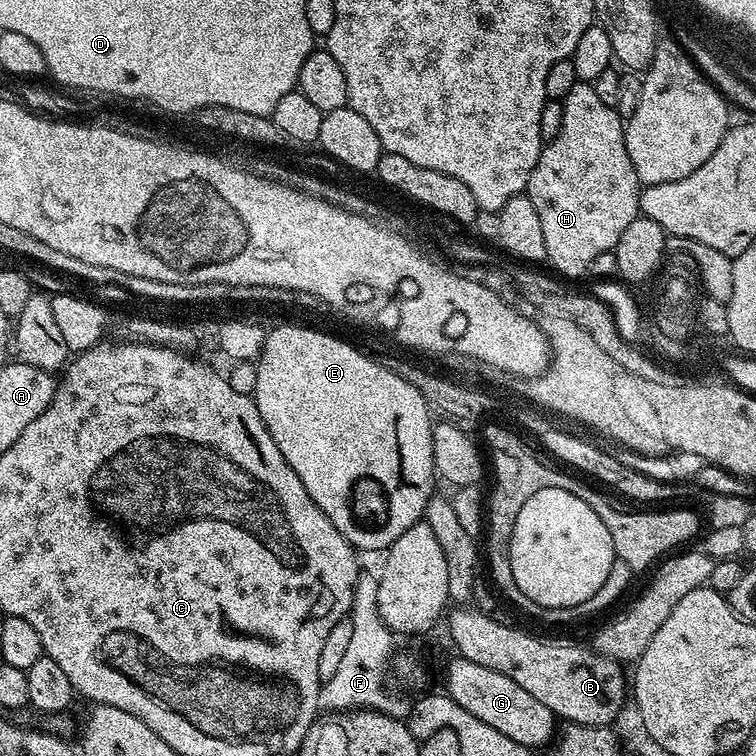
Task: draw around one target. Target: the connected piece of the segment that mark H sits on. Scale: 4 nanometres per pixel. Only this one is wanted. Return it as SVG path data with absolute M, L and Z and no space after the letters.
M578 82L572 87L570 94L566 94L566 98L562 103L564 105L562 110L562 130L558 130L558 138L547 141L541 147L538 162L528 179L526 195L530 198L530 202L534 202L534 210L538 210L538 219L542 221L542 234L546 238L547 263L552 263L564 276L580 276L588 272L590 262L594 262L594 258L598 258L598 254L613 251L618 238L622 238L622 234L626 231L626 226L630 226L630 222L634 222L636 217L641 215L640 194L642 185L638 174L634 170L634 162L630 162L630 154L626 154L626 142L624 141L625 121L616 113L615 108L606 106L606 102L602 102L602 98L598 98L595 83Z

